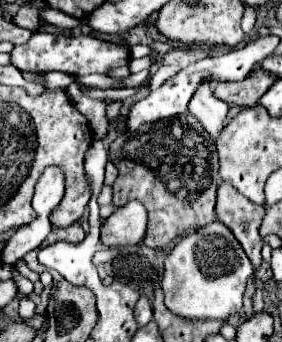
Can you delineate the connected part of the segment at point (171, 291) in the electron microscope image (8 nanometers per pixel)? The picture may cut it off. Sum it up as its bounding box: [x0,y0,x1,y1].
[162,220,254,320]

